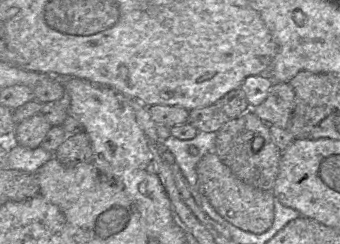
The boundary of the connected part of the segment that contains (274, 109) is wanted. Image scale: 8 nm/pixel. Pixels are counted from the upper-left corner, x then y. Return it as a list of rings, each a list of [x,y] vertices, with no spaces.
[[[273,83],[265,100],[250,110],[269,126],[285,129],[295,107],[295,93],[289,83]]]

